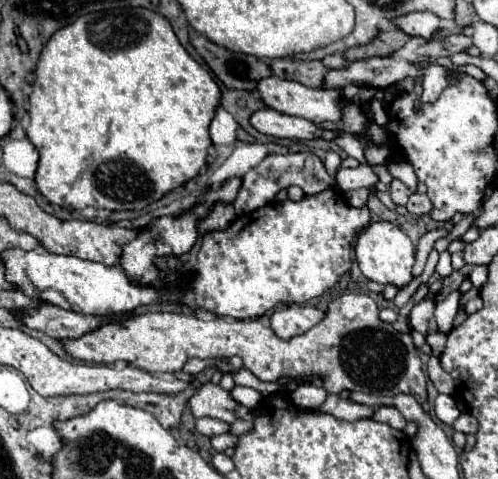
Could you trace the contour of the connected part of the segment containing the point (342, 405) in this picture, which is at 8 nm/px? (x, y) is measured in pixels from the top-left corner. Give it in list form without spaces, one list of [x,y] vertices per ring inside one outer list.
[[[342,391],[340,395],[328,395],[328,399],[318,407],[318,413],[328,413],[342,421],[358,421],[358,419],[372,417],[374,409],[366,407],[366,405],[352,403],[348,399],[348,391]]]

